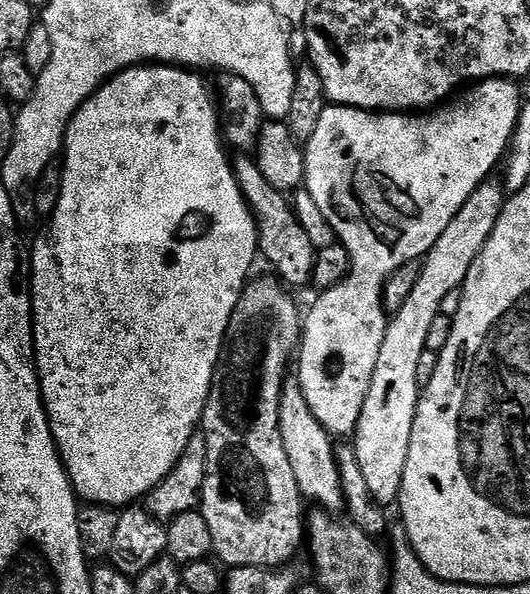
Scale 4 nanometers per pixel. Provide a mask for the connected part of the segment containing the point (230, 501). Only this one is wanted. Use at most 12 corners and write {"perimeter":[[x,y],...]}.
{"perimeter":[[253,277],[202,419],[198,509],[228,568],[287,567],[305,503],[280,431],[302,310]]}

